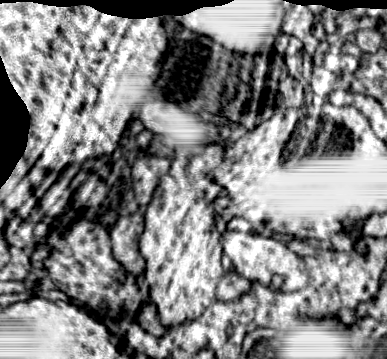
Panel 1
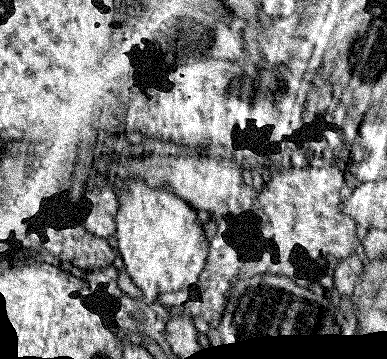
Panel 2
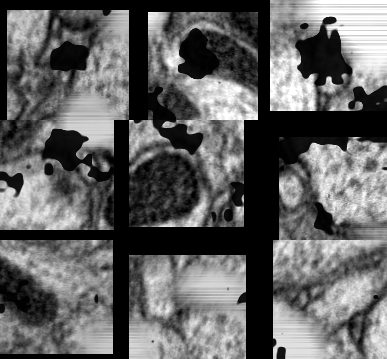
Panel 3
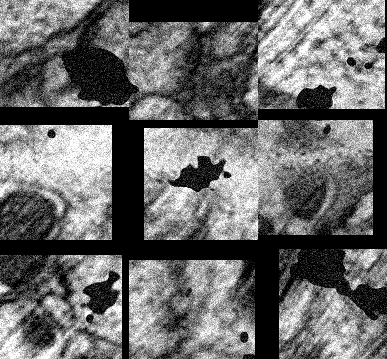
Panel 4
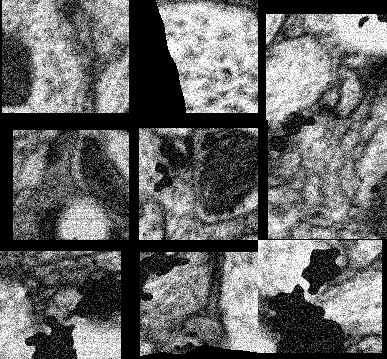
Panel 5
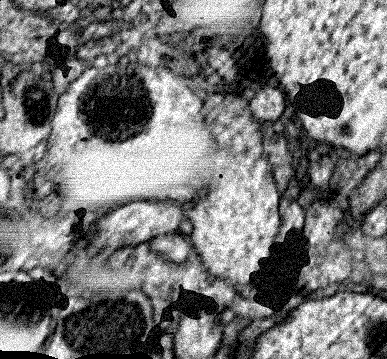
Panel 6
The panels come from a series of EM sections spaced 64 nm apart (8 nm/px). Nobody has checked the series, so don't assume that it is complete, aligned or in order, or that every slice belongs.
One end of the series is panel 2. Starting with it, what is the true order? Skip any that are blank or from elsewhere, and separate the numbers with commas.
2, 3, 4, 5, 1, 6

